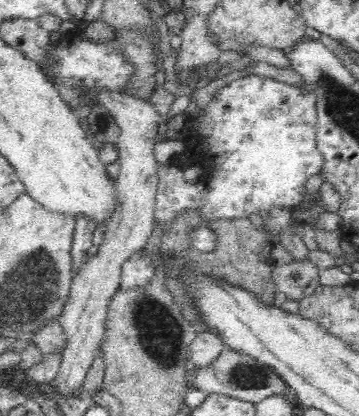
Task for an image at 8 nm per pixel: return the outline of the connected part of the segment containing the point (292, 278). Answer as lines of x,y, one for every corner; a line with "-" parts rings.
292,261
274,265
271,278
276,291
287,295
288,300
299,300
312,295
319,286
319,269
310,261

